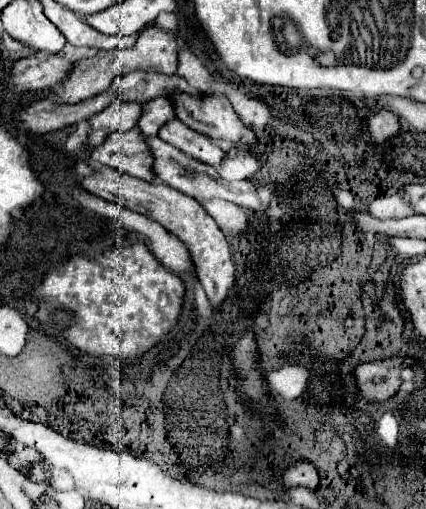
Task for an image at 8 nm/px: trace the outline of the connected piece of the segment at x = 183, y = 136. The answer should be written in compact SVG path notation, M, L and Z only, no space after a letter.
M181 121L167 123L159 131L159 137L165 139L167 143L171 143L173 147L181 149L189 157L195 157L201 163L221 165L223 159L225 159L225 151L221 147L217 147L207 135L201 135L201 133L193 131L191 127L187 127Z

